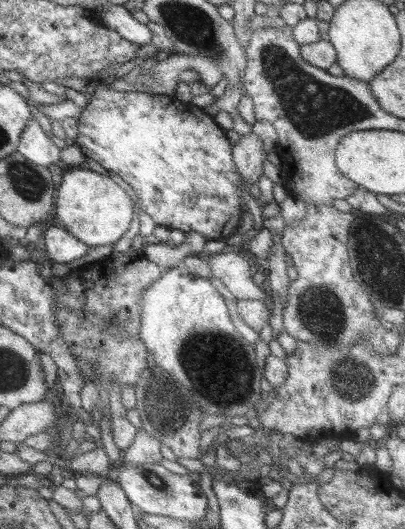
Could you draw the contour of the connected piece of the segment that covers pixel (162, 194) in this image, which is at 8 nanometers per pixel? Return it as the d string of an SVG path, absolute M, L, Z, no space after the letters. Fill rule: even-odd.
M97 84L91 88L88 94L88 102L81 110L81 114L77 119L77 137L75 137L74 145L79 147L84 157L90 158L99 164L104 170L111 171L115 175L119 175L123 182L134 190L135 196L138 198L139 208L145 213L157 226L166 227L168 230L177 229L182 233L195 231L207 240L224 240L231 236L237 227L246 218L250 219L250 215L246 210L246 206L239 191L245 190L241 177L235 174L235 167L231 161L231 143L227 140L226 133L215 124L210 111L204 111L201 108L193 106L191 103L180 102L173 95L167 94L147 94L144 92L129 91L120 92L113 89L107 89L105 85Z

